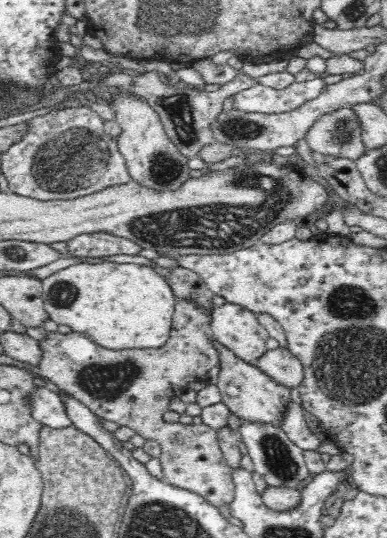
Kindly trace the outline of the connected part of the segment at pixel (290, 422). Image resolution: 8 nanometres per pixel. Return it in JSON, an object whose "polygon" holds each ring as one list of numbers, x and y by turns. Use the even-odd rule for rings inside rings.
{"polygon":[[294,401,291,402,287,417,284,418,282,429,287,433,290,440,303,450,316,450,322,445,318,434,312,433,306,424,303,408]]}

